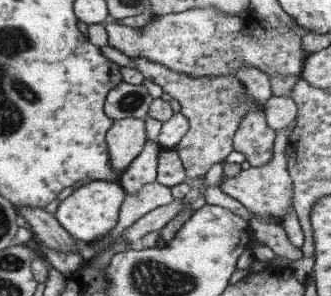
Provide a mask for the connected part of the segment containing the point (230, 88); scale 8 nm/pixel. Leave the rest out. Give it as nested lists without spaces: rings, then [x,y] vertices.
[[[132,57],[132,61],[144,77],[158,84],[164,92],[181,103],[182,115],[190,121],[189,134],[185,139],[182,139],[182,142],[176,148],[188,171],[188,176],[193,179],[204,178],[204,175],[216,163],[223,165],[224,159],[233,151],[232,139],[234,133],[241,118],[245,115],[244,112],[248,110],[247,103],[243,98],[245,88],[241,85],[239,79],[229,75],[193,77],[193,75],[174,71],[145,57]]]

